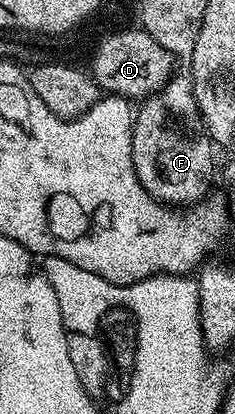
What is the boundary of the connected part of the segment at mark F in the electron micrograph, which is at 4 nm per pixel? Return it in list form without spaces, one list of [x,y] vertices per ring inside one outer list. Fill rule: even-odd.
[[[178,69],[170,80],[154,95],[147,95],[137,104],[132,133],[132,165],[140,185],[163,205],[198,205],[214,183],[214,151],[206,137],[193,139],[190,135],[177,135],[170,126],[174,119],[185,115],[198,115],[194,100],[194,78],[189,70]]]

